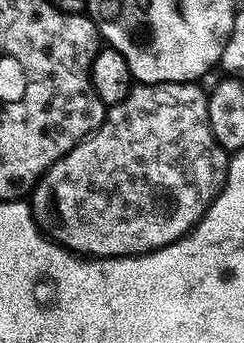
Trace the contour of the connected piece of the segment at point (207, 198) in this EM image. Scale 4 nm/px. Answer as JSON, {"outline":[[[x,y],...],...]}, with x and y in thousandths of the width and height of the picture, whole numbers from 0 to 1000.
{"outline":[[[648,239],[643,245],[541,248],[529,280],[443,318],[422,356],[348,408],[320,414],[258,461],[242,461],[176,504],[160,534],[143,539],[119,577],[131,624],[164,671],[213,706],[275,720],[279,729],[328,743],[369,746],[377,755],[512,752],[561,741],[611,741],[623,729],[652,729],[668,717],[709,711],[730,694],[762,694],[807,650],[832,636],[865,592],[914,554],[930,531],[934,440],[873,397],[873,373],[857,362],[852,265],[828,262],[828,248],[791,239]]]}

